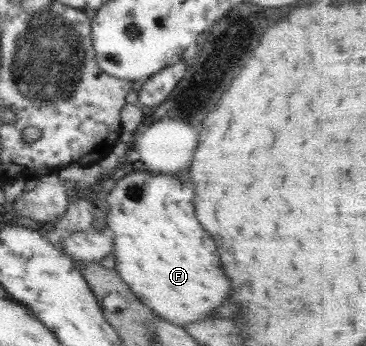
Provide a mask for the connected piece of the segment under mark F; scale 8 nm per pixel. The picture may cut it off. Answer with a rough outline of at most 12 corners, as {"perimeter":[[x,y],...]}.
{"perimeter":[[137,171],[106,196],[114,270],[183,328],[227,301],[191,185]]}

